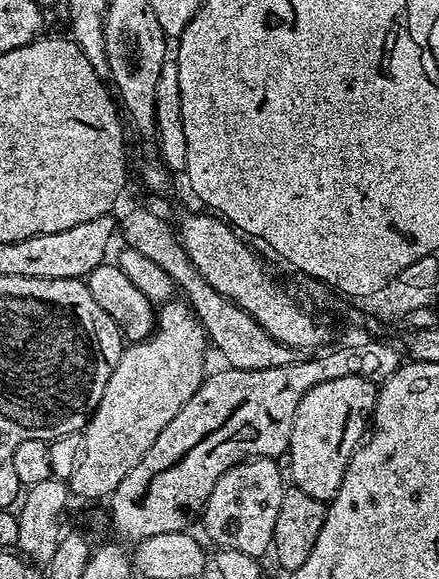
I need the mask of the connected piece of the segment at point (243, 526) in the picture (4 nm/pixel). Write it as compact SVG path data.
M249 458L246 462L238 462L232 468L228 468L220 476L220 480L216 480L200 514L203 524L206 525L206 534L215 542L215 547L224 550L236 548L236 552L245 552L247 556L257 559L261 559L262 554L269 555L274 545L276 515L280 513L280 496L283 489L284 474L277 467L275 459Z

